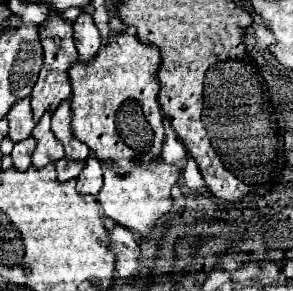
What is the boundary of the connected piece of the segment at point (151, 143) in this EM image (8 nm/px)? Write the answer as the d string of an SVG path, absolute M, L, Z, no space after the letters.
M129 32L111 36L99 52L83 64L77 60L69 68L73 88L71 96L71 130L103 162L115 162L119 174L127 172L131 160L151 162L161 154L163 112L157 102L161 54L155 46L143 44Z

